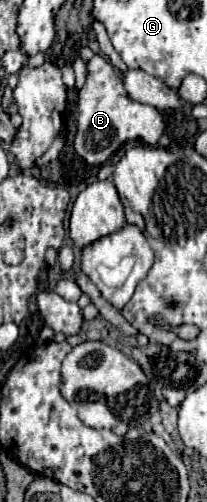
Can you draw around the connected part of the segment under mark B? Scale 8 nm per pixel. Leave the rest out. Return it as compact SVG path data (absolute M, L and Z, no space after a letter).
M96 54L88 62L86 82L78 92L76 106L76 136L74 150L92 166L104 164L122 144L130 140L144 140L150 146L158 144L158 138L164 132L164 120L160 112L148 104L132 102L124 90L120 72L114 70L112 62Z

